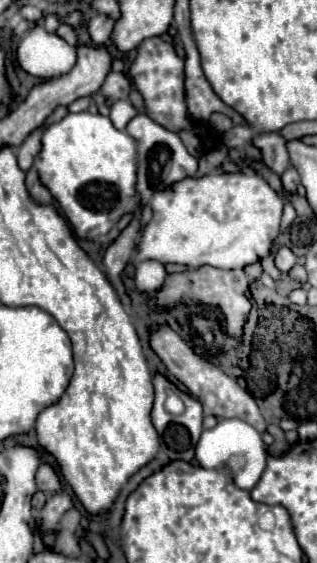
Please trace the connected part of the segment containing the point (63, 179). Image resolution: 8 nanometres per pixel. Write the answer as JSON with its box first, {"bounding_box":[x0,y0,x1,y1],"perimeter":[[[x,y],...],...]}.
{"bounding_box":[33,112,137,240],"perimeter":[[[77,112],[67,114],[63,120],[45,128],[41,138],[41,152],[37,154],[33,168],[39,172],[41,184],[49,188],[51,196],[57,200],[61,214],[69,220],[75,236],[87,240],[107,234],[123,214],[131,212],[137,204],[137,142],[127,134],[117,130],[107,116]]]}

